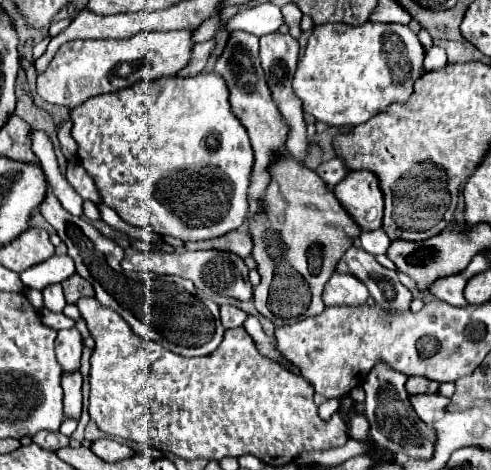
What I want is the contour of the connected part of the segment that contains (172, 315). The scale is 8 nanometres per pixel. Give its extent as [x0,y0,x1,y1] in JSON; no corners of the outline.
[38,185,224,357]

